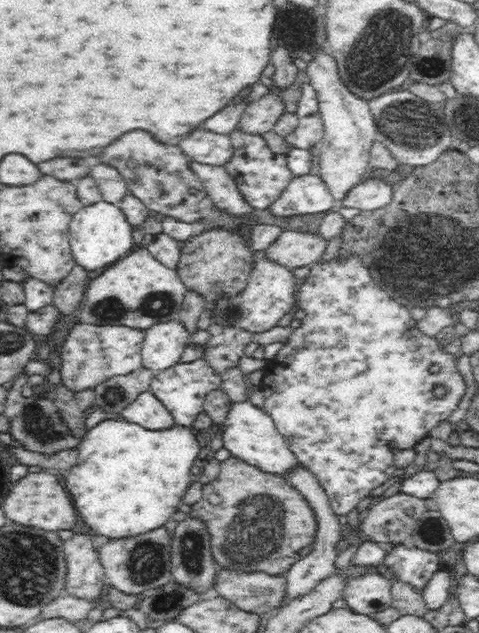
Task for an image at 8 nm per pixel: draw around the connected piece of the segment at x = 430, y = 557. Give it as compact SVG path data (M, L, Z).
M403 544L388 546L388 554L384 559L385 566L397 577L413 585L419 592L427 586L431 576L445 568L441 555Z

